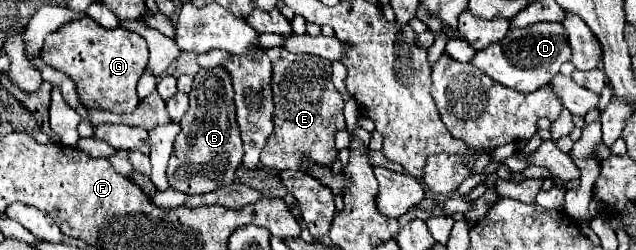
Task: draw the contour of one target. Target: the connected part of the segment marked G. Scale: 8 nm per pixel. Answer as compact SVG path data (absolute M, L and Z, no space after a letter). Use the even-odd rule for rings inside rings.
M82 16L46 36L40 58L64 72L76 84L76 92L86 110L108 110L114 114L130 114L138 108L140 98L136 84L148 64L146 40L124 28L104 28L90 16Z

